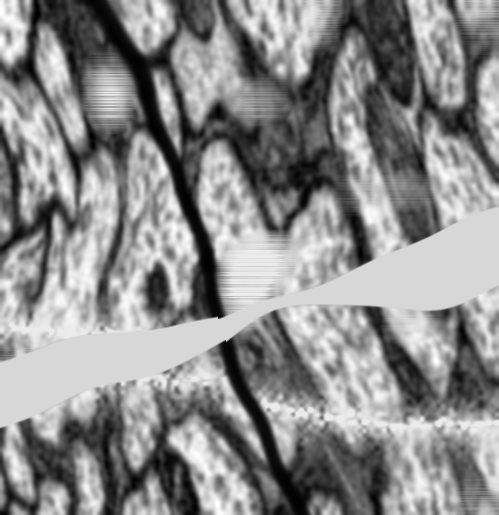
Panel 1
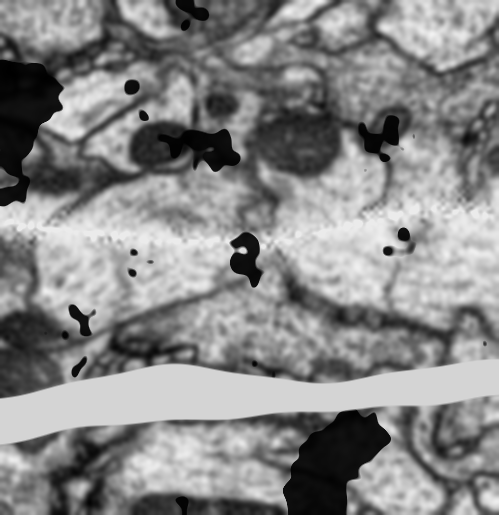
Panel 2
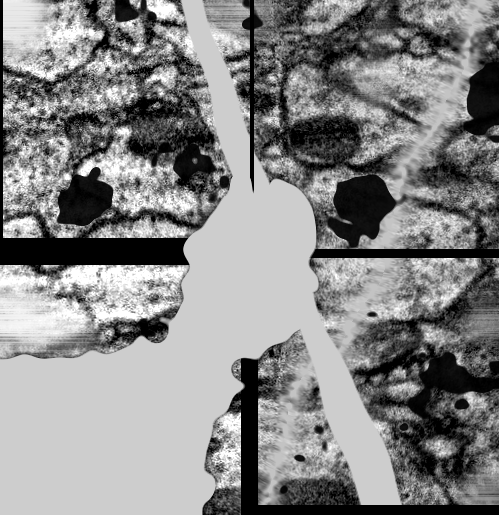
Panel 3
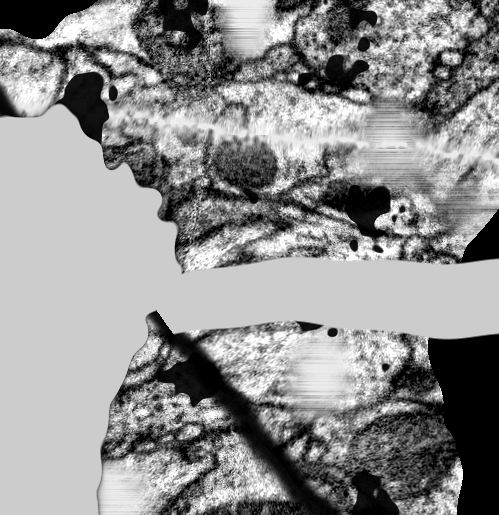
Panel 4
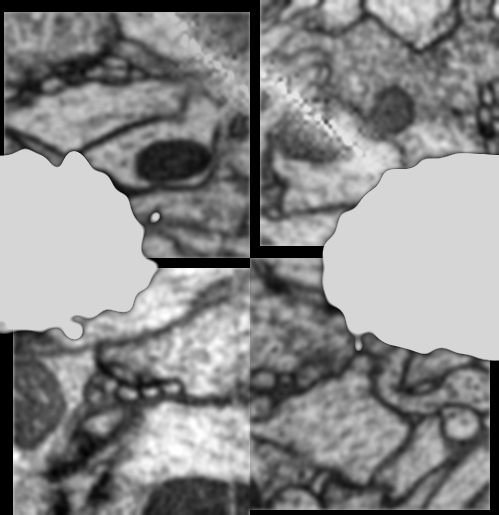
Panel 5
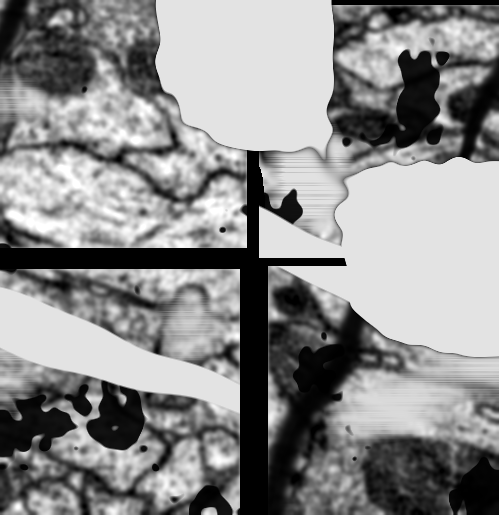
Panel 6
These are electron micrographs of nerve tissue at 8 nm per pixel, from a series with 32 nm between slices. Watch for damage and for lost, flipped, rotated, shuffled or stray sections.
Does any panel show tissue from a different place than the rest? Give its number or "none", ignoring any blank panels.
1

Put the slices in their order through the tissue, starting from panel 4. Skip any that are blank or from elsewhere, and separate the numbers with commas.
4, 6, 5, 2, 3

